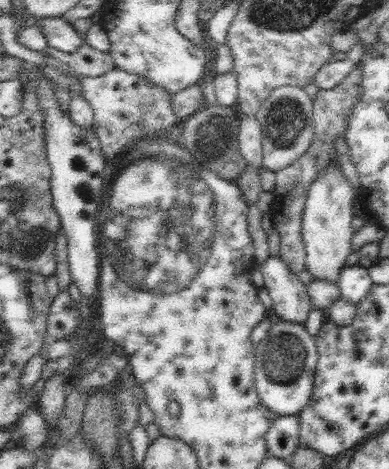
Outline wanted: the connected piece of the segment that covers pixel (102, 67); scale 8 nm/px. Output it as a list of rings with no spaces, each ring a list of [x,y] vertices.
[[[82,42],[82,45],[74,53],[62,55],[66,63],[75,67],[78,74],[88,77],[98,77],[112,71],[116,65],[110,52],[103,52],[94,49],[88,42]]]

